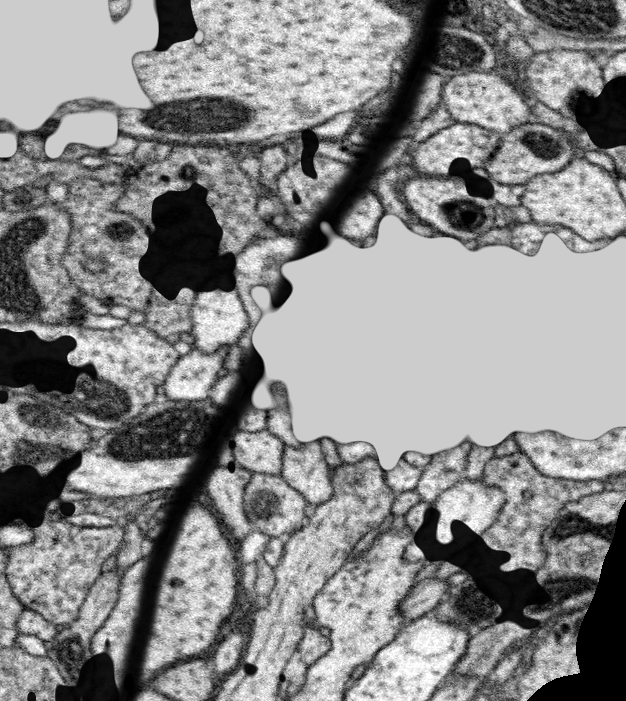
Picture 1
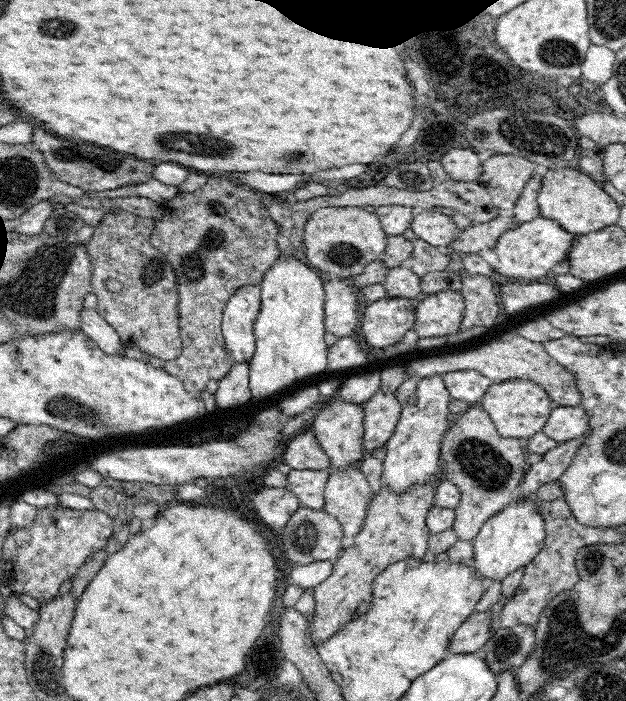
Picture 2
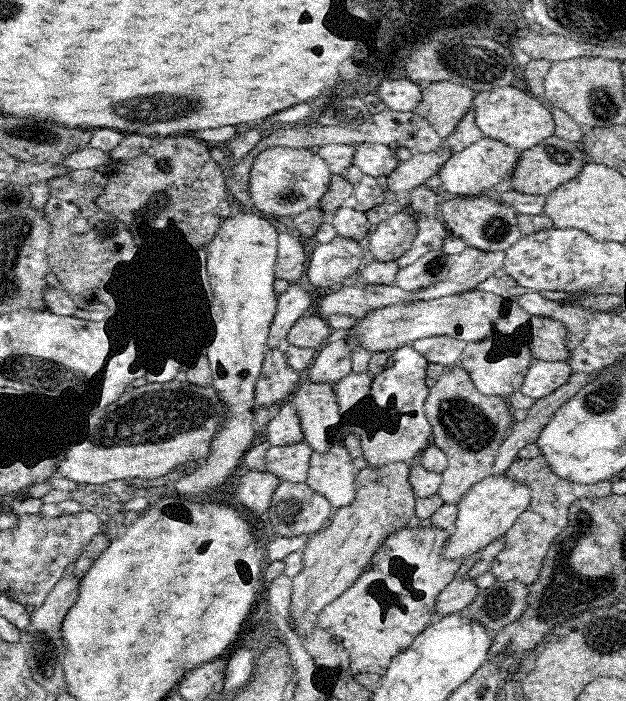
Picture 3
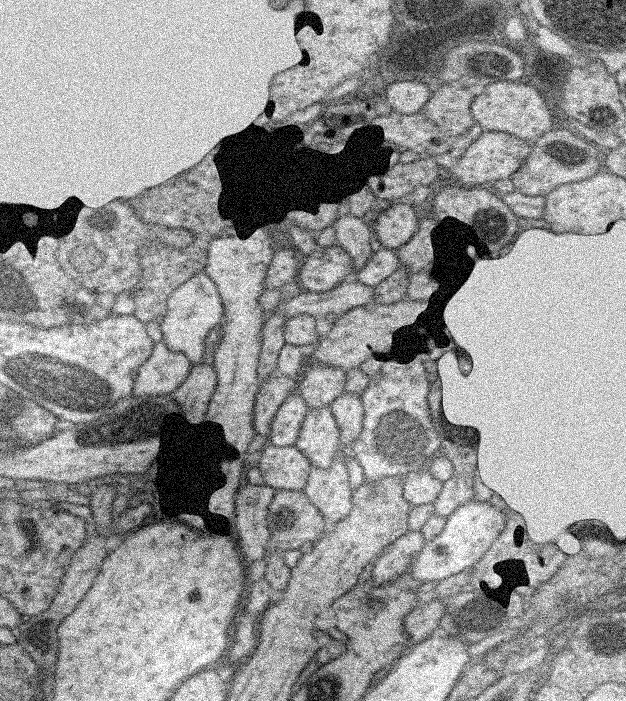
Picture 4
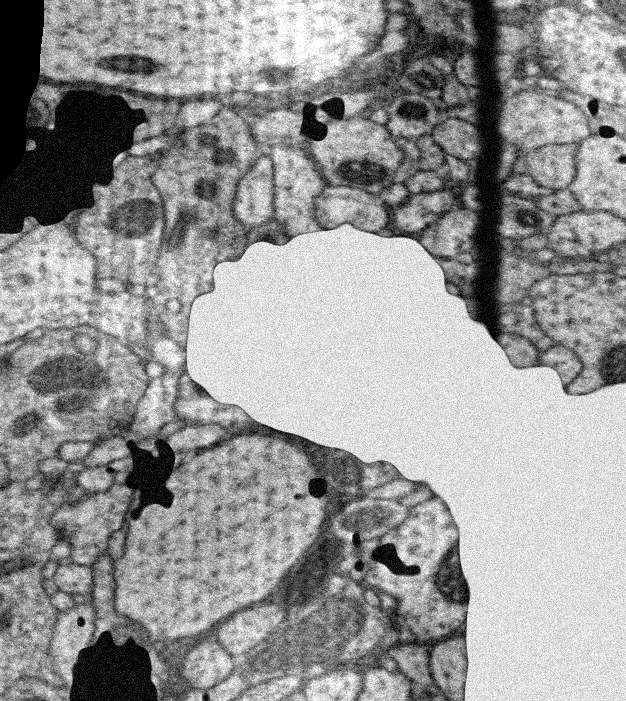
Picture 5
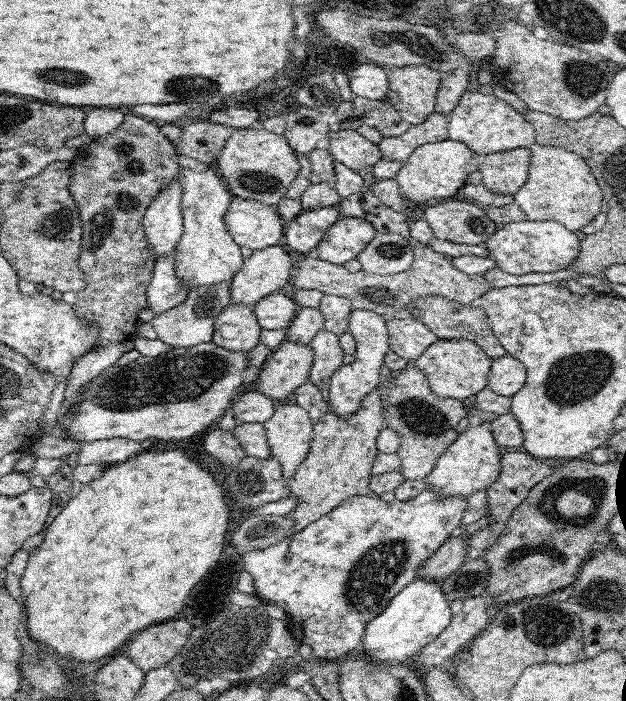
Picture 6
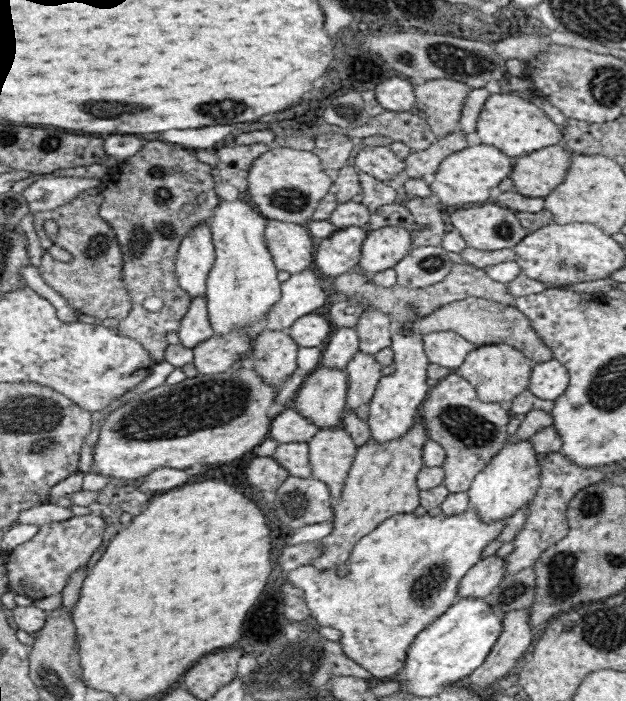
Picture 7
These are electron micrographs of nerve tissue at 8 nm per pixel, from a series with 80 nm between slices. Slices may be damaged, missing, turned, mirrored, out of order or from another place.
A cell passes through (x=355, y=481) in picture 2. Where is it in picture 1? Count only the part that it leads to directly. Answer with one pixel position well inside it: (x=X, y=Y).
(x=305, y=471)

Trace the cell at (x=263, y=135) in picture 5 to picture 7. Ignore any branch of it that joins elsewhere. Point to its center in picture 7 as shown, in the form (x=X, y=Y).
(x=234, y=162)

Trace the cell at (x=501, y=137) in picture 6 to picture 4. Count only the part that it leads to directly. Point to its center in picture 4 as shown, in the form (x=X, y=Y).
(x=511, y=107)

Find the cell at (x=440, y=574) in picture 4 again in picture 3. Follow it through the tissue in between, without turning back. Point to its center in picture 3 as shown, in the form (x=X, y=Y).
(x=489, y=509)

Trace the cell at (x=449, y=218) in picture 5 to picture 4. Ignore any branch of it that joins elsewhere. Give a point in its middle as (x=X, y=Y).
(x=394, y=227)

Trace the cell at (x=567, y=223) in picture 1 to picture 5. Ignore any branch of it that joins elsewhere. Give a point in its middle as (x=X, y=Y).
(x=614, y=176)

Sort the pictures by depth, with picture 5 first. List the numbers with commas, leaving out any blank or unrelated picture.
5, 6, 7, 2, 3, 1, 4

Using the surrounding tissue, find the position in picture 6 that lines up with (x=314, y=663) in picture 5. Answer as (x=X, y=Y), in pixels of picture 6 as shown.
(x=224, y=674)

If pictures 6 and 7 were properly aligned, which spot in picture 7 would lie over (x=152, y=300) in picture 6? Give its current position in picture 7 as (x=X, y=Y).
(x=190, y=325)

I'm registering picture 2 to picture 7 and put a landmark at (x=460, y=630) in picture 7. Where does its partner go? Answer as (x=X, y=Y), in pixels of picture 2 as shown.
(x=460, y=678)

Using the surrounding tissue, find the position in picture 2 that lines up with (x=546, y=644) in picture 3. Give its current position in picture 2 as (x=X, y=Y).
(x=544, y=699)

